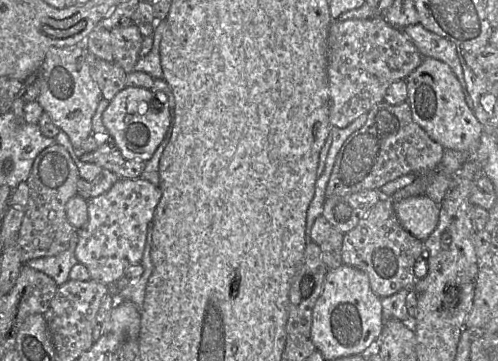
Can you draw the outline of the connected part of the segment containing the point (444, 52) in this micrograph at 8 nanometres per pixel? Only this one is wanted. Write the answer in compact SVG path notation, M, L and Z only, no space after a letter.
M420 23L403 28L403 32L414 42L423 57L438 59L451 68L461 84L467 105L473 110L474 103L467 89L455 44L447 38L425 29Z

